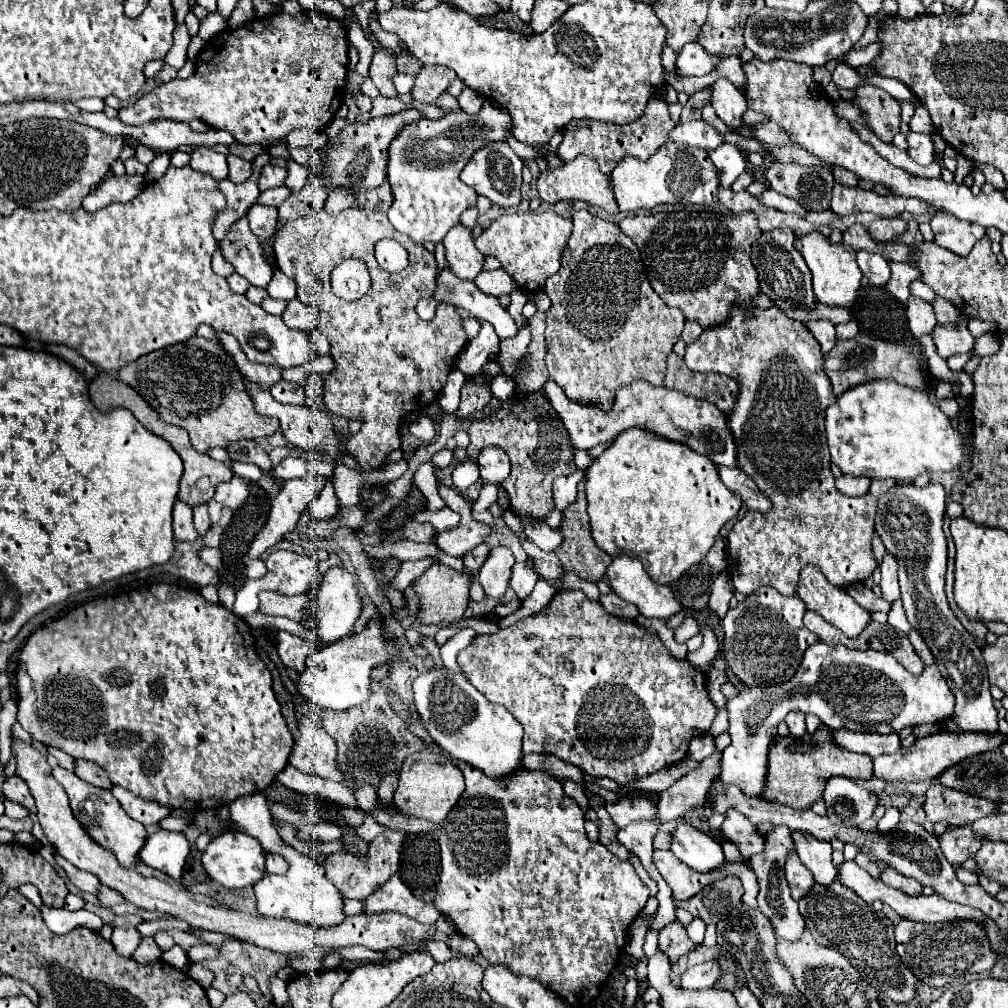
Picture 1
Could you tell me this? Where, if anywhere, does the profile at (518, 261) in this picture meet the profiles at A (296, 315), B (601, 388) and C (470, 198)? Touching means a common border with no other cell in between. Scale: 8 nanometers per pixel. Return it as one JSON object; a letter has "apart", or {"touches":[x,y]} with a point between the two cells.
{"A":"apart","B":{"touches":[561,253]},"C":"apart"}

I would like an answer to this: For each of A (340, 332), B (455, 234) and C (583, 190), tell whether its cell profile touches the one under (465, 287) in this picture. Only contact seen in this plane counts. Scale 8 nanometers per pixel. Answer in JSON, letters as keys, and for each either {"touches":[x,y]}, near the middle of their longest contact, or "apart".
{"A":{"touches":[435,285]},"B":{"touches":[457,275]},"C":"apart"}

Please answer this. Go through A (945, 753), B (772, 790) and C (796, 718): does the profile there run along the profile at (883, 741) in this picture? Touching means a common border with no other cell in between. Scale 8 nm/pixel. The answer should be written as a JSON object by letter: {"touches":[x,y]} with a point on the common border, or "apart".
{"A":{"touches":[886,754]},"B":{"touches":[845,749]},"C":"apart"}

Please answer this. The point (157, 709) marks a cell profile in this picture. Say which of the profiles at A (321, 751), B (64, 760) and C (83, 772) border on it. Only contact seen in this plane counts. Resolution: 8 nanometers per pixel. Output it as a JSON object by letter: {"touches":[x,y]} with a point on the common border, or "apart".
{"A":{"touches":[290,753]},"B":{"touches":[62,751]},"C":{"touches":[99,766]}}

